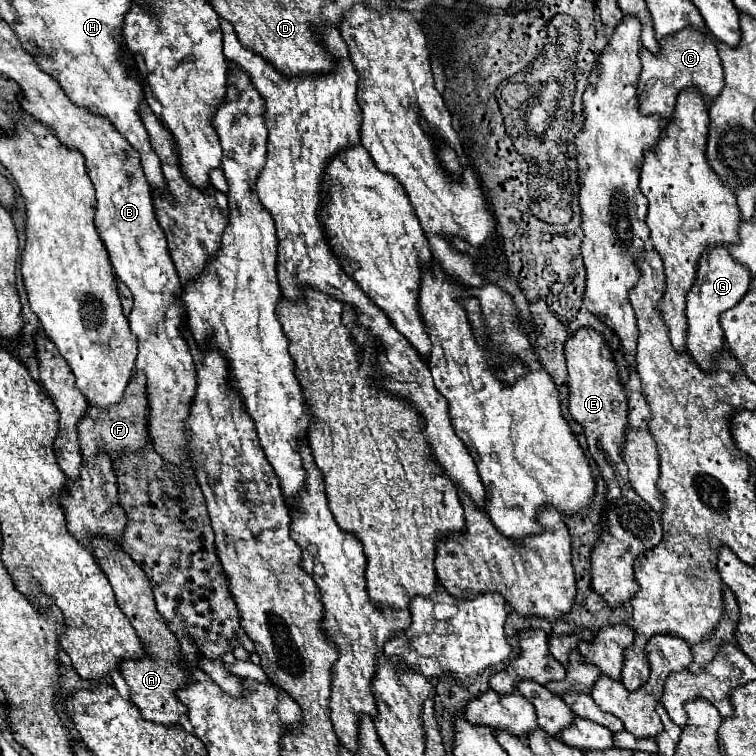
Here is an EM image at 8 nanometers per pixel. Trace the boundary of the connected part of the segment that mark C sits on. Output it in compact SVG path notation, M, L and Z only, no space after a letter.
M687 28L687 38L683 36L667 36L661 40L659 56L647 52L647 48L639 50L641 56L641 78L639 78L639 108L643 114L659 114L661 118L671 120L675 110L675 98L681 90L689 86L697 86L707 100L713 100L723 88L723 68L715 48L715 38L711 34L703 34L695 28Z

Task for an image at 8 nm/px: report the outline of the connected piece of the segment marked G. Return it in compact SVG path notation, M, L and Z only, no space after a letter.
M709 246L699 262L697 262L697 278L691 290L687 292L687 350L697 360L697 364L705 370L711 368L713 356L717 356L723 350L723 330L719 326L721 312L733 308L739 304L739 300L745 296L751 282L751 272L743 268L743 264L735 264L731 260L731 254L727 252L727 246Z

